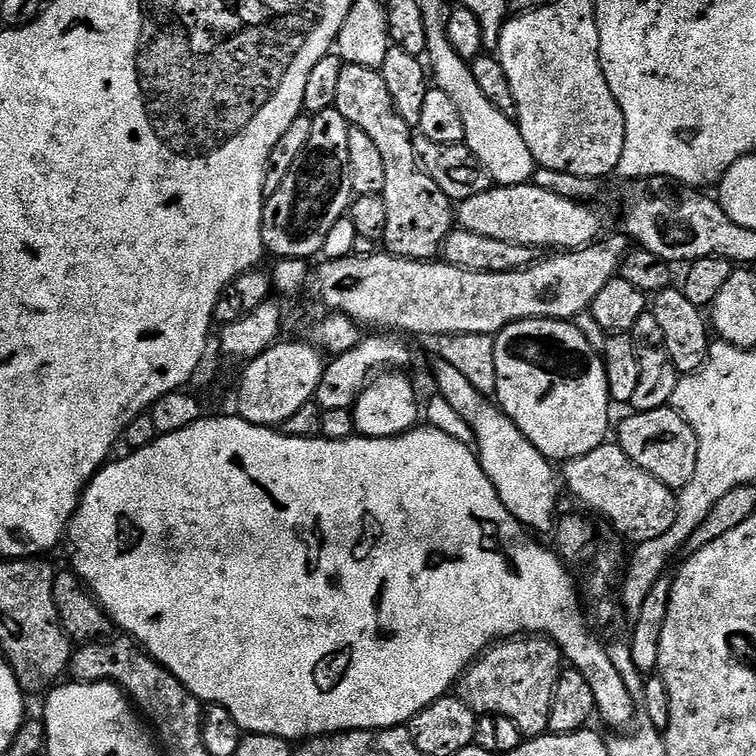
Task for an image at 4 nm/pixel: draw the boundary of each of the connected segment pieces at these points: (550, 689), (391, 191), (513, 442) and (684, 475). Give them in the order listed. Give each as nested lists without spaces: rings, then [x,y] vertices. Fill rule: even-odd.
[[[525,634],[489,648],[460,677],[458,692],[477,714],[510,718],[520,728],[521,737],[535,738],[548,732],[550,706],[561,671],[562,657],[556,641],[539,634]]]
[[[345,64],[342,75],[338,78],[335,107],[351,127],[366,130],[366,134],[370,134],[371,140],[374,141],[374,146],[378,146],[379,152],[382,153],[382,166],[386,166],[386,186],[382,193],[386,202],[386,234],[382,241],[383,247],[391,255],[407,260],[435,261],[441,255],[444,239],[452,233],[454,227],[454,202],[446,194],[442,194],[442,186],[438,186],[438,182],[434,182],[434,178],[430,178],[430,174],[425,172],[416,152],[413,125],[408,124],[402,114],[398,114],[383,74],[374,68]]]
[[[437,359],[436,389],[444,396],[472,428],[474,451],[480,458],[480,465],[490,478],[502,506],[514,514],[514,518],[533,533],[551,533],[557,519],[556,499],[560,496],[561,485],[558,483],[558,472],[553,461],[546,459],[514,426],[514,422],[487,395],[479,392],[470,384],[469,379],[459,370],[454,370],[450,363]],[[556,480],[557,484],[556,485]],[[560,487],[560,488],[559,488]],[[553,519],[553,520],[552,520]]]
[[[671,406],[628,414],[620,424],[618,443],[634,463],[654,474],[654,478],[658,478],[658,482],[668,488],[682,489],[686,482],[690,482],[690,478],[694,478],[698,462],[698,438],[686,418],[682,418],[682,414]]]

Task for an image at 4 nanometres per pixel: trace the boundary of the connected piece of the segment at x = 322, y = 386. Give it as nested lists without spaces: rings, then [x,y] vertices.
[[[382,334],[386,336],[368,336],[365,335],[359,344],[356,344],[350,350],[337,352],[324,365],[324,373],[321,374],[321,381],[318,382],[314,403],[324,410],[346,410],[352,408],[359,396],[364,392],[374,374],[381,370],[404,370],[412,360],[412,348],[404,339],[396,334]]]

